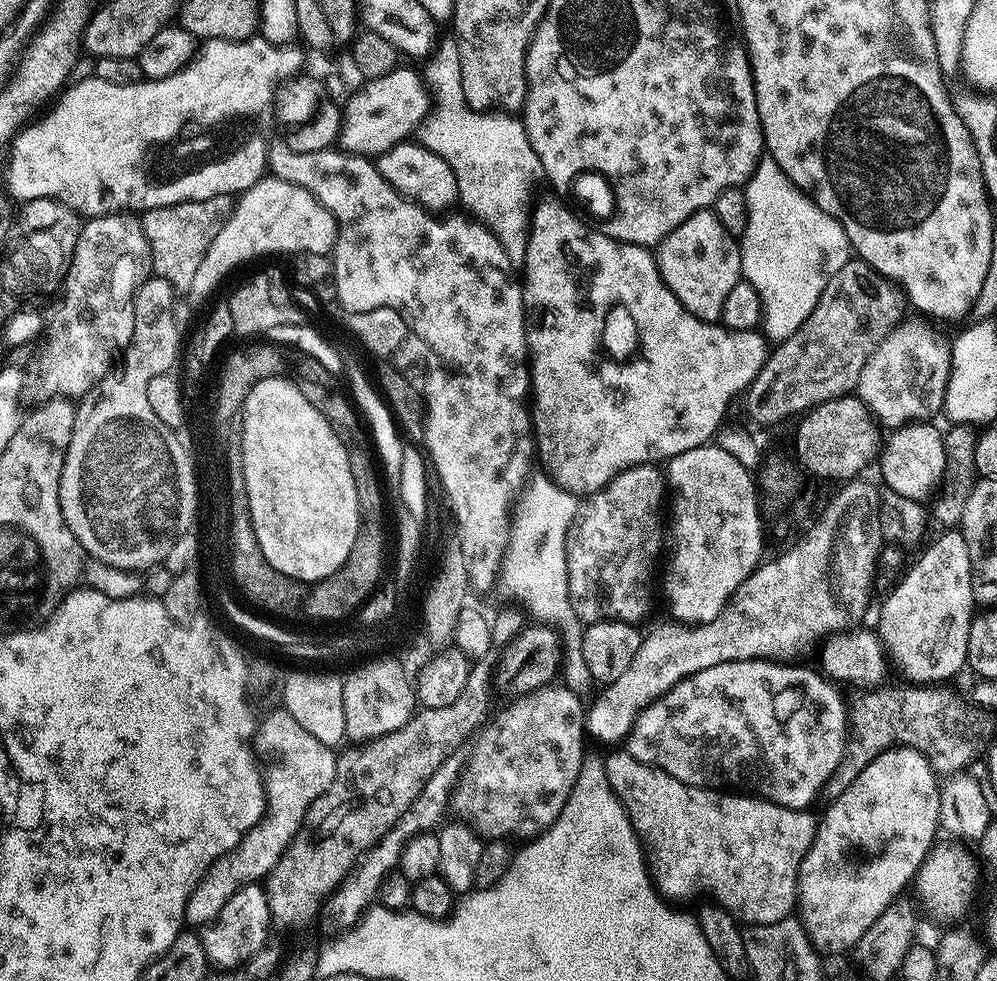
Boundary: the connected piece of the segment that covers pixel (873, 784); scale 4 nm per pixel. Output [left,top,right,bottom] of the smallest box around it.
[796,746,942,954]

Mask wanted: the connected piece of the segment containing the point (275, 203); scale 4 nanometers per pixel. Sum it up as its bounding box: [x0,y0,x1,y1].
[187,174,336,303]

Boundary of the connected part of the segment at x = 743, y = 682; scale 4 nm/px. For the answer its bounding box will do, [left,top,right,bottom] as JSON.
[626,658,850,809]

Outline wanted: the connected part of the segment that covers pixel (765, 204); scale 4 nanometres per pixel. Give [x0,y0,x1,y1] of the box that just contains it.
[739,154,850,342]

